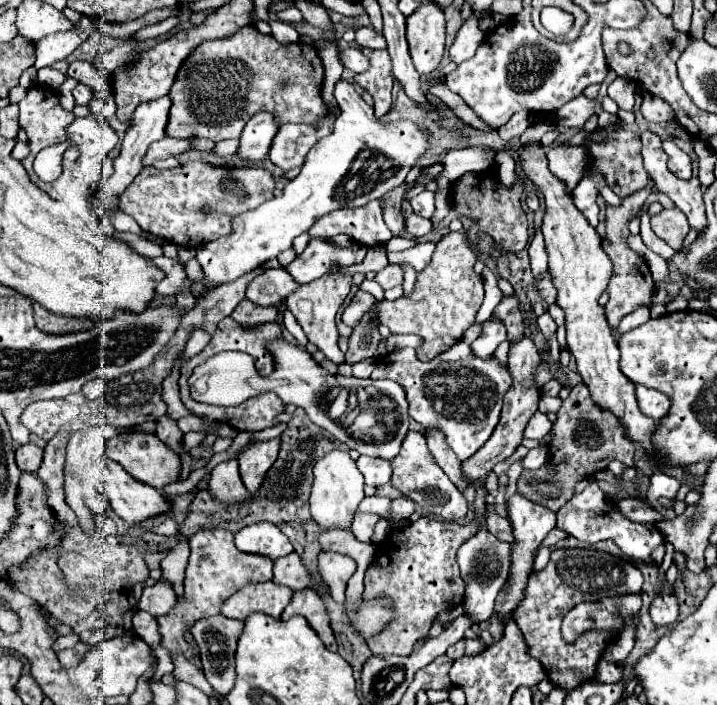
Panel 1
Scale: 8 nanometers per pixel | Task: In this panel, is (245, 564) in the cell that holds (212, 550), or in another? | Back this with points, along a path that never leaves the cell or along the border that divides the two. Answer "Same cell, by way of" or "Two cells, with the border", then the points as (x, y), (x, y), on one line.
Same cell, by way of (230, 560)

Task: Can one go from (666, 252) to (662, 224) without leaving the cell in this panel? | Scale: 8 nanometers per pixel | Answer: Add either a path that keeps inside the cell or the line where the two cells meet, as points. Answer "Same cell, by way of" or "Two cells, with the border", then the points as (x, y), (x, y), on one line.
Two cells, with the border (650, 216), (653, 232), (659, 238), (665, 240), (673, 250), (677, 251)

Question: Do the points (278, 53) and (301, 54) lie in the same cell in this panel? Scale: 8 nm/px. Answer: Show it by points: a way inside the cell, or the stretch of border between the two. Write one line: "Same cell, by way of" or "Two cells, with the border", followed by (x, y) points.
Same cell, by way of (290, 54)

